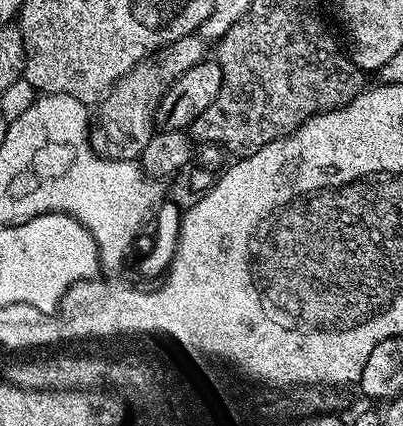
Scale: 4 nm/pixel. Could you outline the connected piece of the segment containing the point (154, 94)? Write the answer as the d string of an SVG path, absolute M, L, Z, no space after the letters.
M201 34L186 35L168 47L162 47L155 52L150 59L143 60L125 77L121 77L113 85L113 89L104 99L100 99L97 110L93 115L93 126L90 128L91 148L95 154L103 156L104 159L130 159L138 160L142 156L145 145L155 136L157 124L155 114L159 108L161 97L181 77L181 73L193 69L193 65L203 62L208 58L208 40Z

